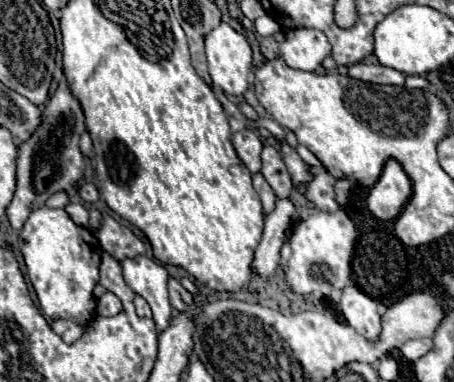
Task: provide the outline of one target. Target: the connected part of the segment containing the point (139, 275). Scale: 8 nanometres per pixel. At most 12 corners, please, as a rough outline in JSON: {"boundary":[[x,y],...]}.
{"boundary":[[147,256],[121,260],[131,290],[149,302],[157,330],[171,320],[169,274]]}

